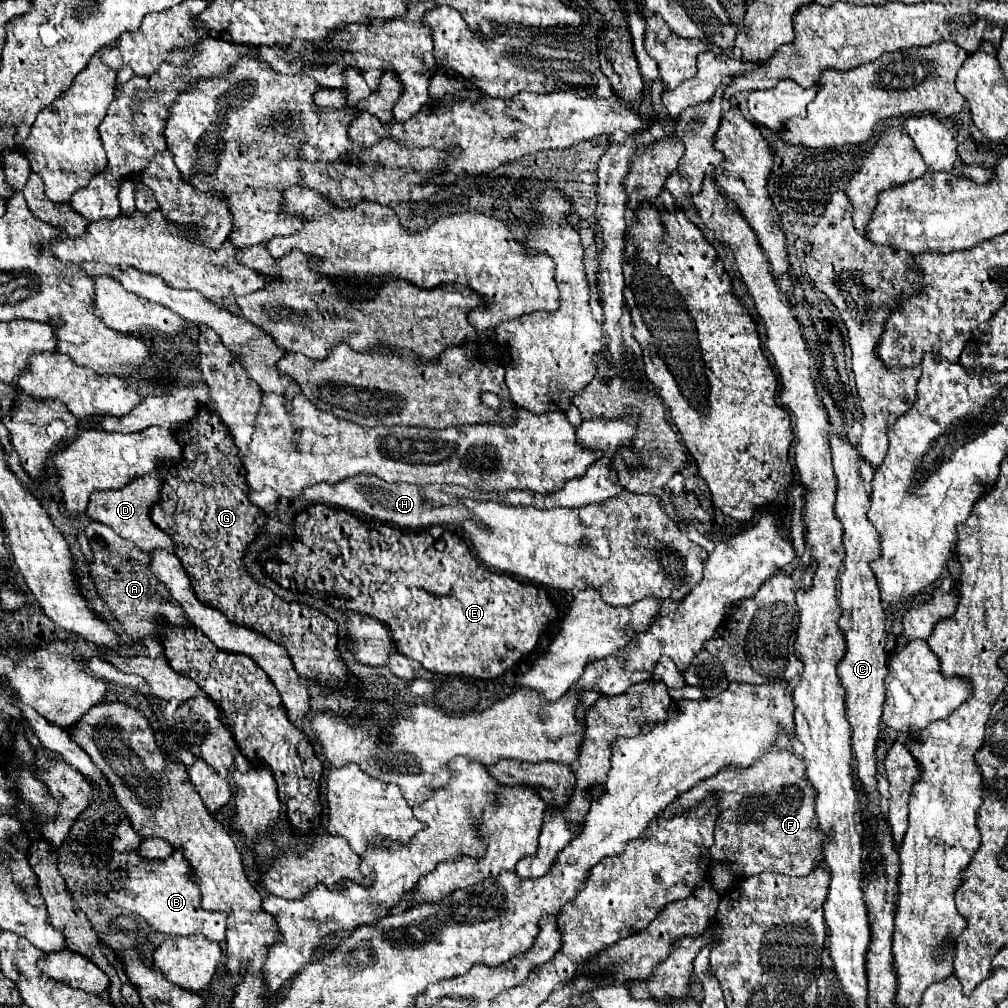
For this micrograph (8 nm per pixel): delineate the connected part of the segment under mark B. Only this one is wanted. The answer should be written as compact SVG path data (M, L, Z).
M174 850L160 862L148 862L140 858L138 852L120 852L112 856L114 862L108 862L102 868L96 884L96 890L118 902L128 912L142 916L154 930L164 934L204 934L208 940L222 942L226 938L226 914L206 912L200 904L200 888L194 880L192 868L188 868L188 860L180 850Z

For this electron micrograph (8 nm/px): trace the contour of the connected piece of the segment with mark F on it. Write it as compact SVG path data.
M766 752L760 760L744 770L724 768L716 776L680 794L680 798L676 798L676 802L672 802L672 806L668 806L660 818L674 818L676 814L694 810L708 794L714 794L718 800L716 842L710 848L710 858L712 862L728 864L728 870L734 874L736 880L762 872L806 876L810 874L810 870L816 868L816 860L822 862L822 842L826 836L818 830L818 818L814 812L816 790L806 780L806 764L800 756L794 756L790 752Z

